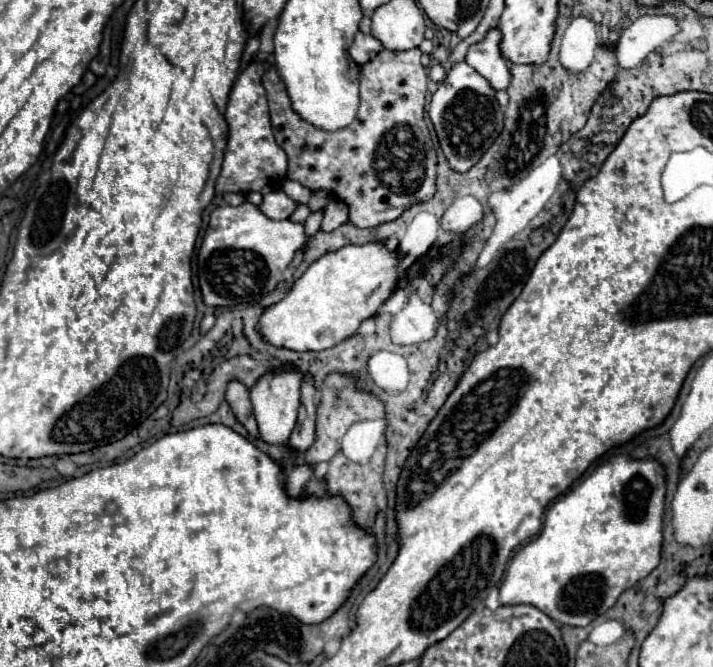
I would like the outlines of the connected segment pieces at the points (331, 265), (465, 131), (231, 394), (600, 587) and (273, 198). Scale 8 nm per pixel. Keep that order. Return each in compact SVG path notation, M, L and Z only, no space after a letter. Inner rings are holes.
M367 242L361 246L351 244L337 252L331 252L329 256L323 256L321 260L313 262L299 280L295 280L289 294L281 302L265 310L265 316L261 316L261 336L265 336L265 340L269 340L269 344L273 346L291 348L297 352L327 350L337 346L339 342L355 336L359 332L359 326L371 316L375 316L377 310L397 290L403 272L401 260L403 254L399 252L399 248L391 250L385 242Z
M465 62L455 64L449 70L447 78L439 84L429 104L429 116L437 130L445 158L457 172L465 172L475 166L477 160L487 152L489 144L493 144L493 140L503 130L503 112L499 102L495 100L495 90Z
M231 380L227 384L227 402L233 408L237 420L247 428L247 432L251 436L259 436L257 420L255 420L255 414L253 414L251 398L249 398L249 388L239 380Z
M617 456L597 466L577 488L567 492L547 510L541 534L513 556L499 590L499 604L531 604L561 626L589 626L617 602L623 590L637 584L637 580L645 578L657 566L663 542L663 508L665 474L657 460L631 460Z
M273 190L263 196L263 202L259 208L273 220L285 220L295 212L297 202L291 200L283 190Z

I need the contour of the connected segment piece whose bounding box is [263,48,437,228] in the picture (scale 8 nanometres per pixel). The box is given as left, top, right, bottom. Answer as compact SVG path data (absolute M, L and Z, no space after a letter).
M419 48L401 52L381 50L373 60L361 66L361 108L357 112L357 120L337 132L317 130L311 124L305 124L291 110L291 100L275 68L269 68L269 72L265 72L263 88L269 100L275 140L289 158L287 178L297 180L311 190L325 188L345 200L349 204L349 222L357 224L357 228L373 228L377 224L391 222L399 218L401 212L409 206L433 198L437 180L437 152L433 148L431 134L423 118L427 96L427 70L421 64Z

